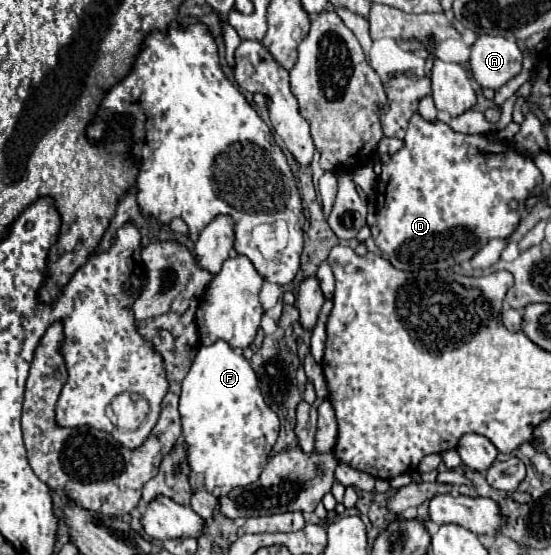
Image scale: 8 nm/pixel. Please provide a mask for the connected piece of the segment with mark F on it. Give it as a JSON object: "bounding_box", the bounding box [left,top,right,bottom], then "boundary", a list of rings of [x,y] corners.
{"bounding_box":[179,341,279,497],"boundary":[[[215,341],[213,345],[199,349],[189,373],[183,379],[179,415],[183,441],[187,445],[187,463],[191,467],[189,485],[193,491],[209,491],[215,497],[223,497],[229,491],[247,487],[259,479],[279,435],[279,417],[271,411],[271,407],[267,407],[249,361],[243,355],[237,355],[225,341]]]}

